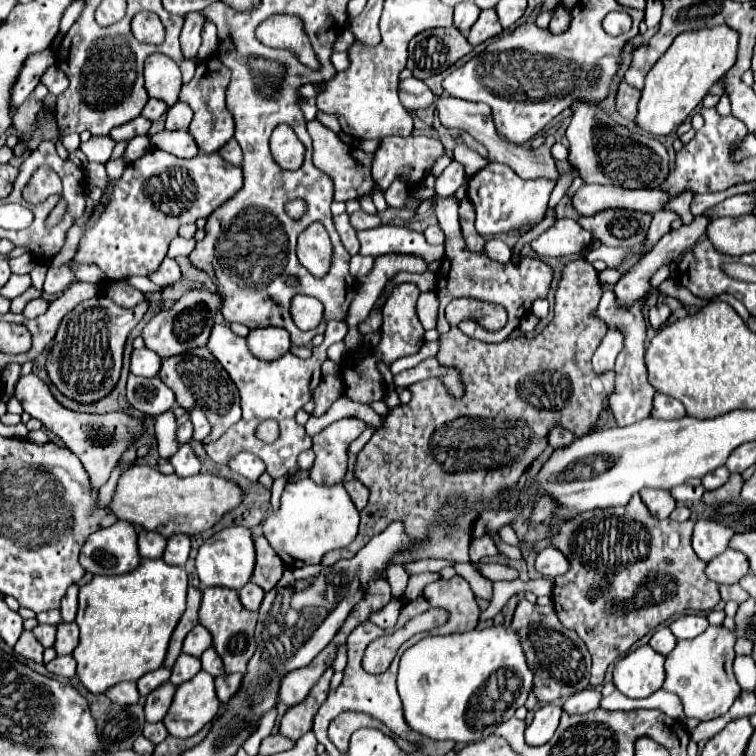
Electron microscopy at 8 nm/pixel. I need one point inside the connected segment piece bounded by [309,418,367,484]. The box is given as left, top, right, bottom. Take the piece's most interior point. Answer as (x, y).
(330, 465)

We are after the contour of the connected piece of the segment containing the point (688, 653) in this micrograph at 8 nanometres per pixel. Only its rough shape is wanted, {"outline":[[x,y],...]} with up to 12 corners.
{"outline":[[709,626],[667,656],[685,716],[727,714],[741,692],[733,632]]}

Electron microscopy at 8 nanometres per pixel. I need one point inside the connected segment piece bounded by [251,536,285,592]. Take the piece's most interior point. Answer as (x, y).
(268, 571)

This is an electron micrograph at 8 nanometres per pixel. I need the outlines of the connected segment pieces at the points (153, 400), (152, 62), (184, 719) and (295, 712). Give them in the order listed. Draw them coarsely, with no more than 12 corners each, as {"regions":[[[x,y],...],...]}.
{"regions":[[[129,374],[127,400],[149,416],[175,404],[175,394],[159,376]],[[159,52],[145,62],[149,96],[173,106],[179,100],[177,62]],[[213,676],[177,686],[163,718],[175,738],[195,736],[217,714]],[[333,668],[299,706],[281,718],[279,734],[299,740],[327,698]]]}

